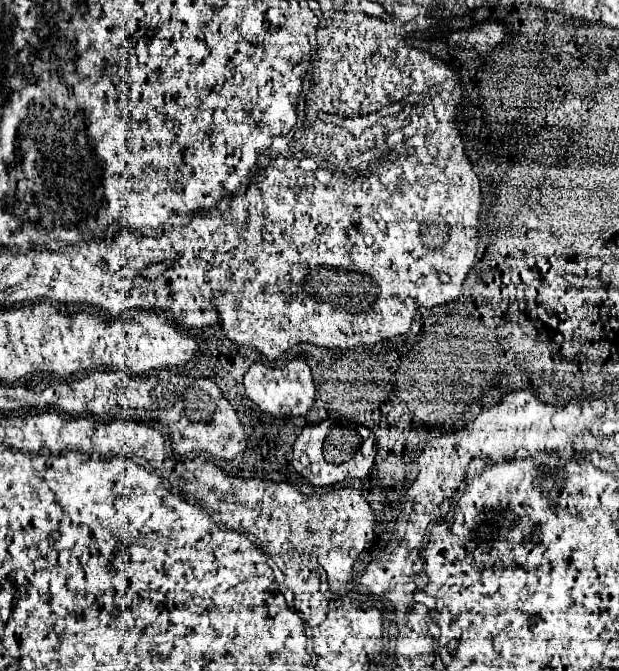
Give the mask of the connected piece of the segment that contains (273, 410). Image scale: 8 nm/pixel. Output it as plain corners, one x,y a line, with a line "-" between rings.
294,358
286,362
282,368
268,368
266,364
256,362
244,374
244,388
246,388
248,398
254,400
262,412
274,418
302,416
312,408
316,400
316,386
312,380
312,372
304,358

